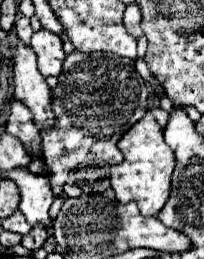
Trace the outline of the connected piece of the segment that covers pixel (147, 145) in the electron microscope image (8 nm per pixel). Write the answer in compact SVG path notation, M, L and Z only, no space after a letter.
M151 113L137 121L121 139L119 149L123 153L123 161L111 167L111 187L117 195L119 203L135 201L139 205L141 215L157 215L171 191L171 173L175 167L175 155L163 141L163 129L153 119Z

